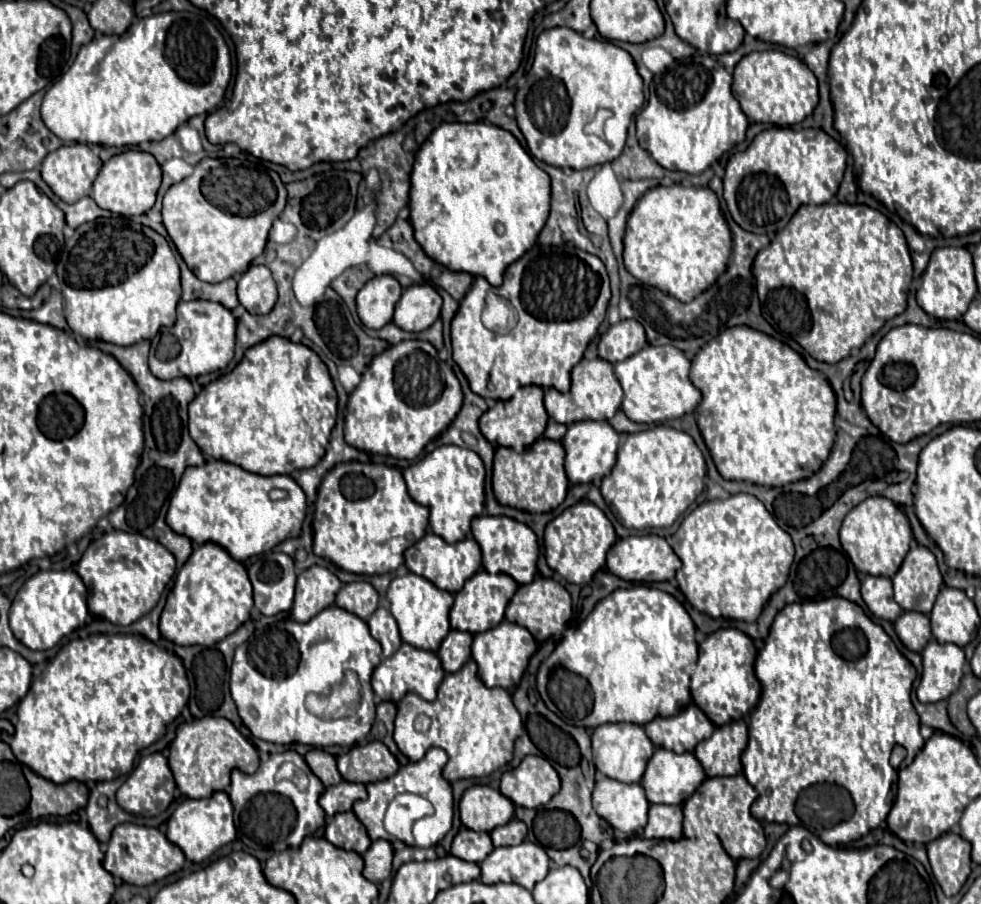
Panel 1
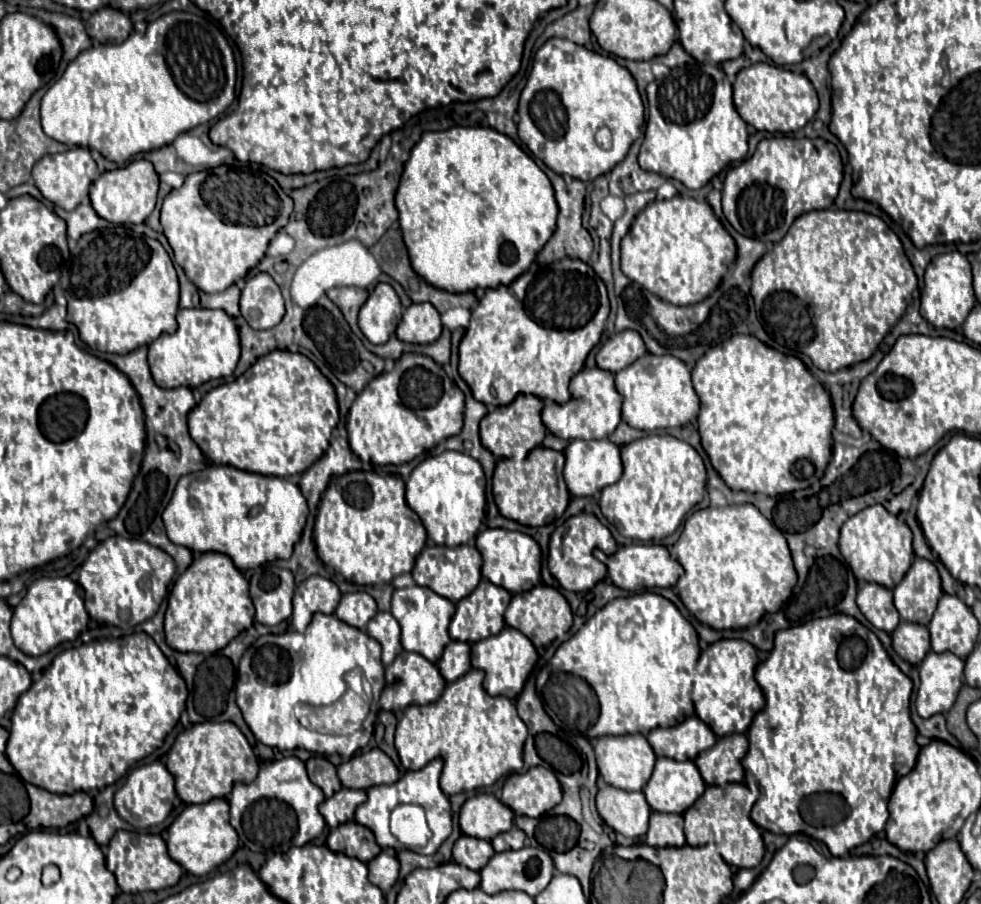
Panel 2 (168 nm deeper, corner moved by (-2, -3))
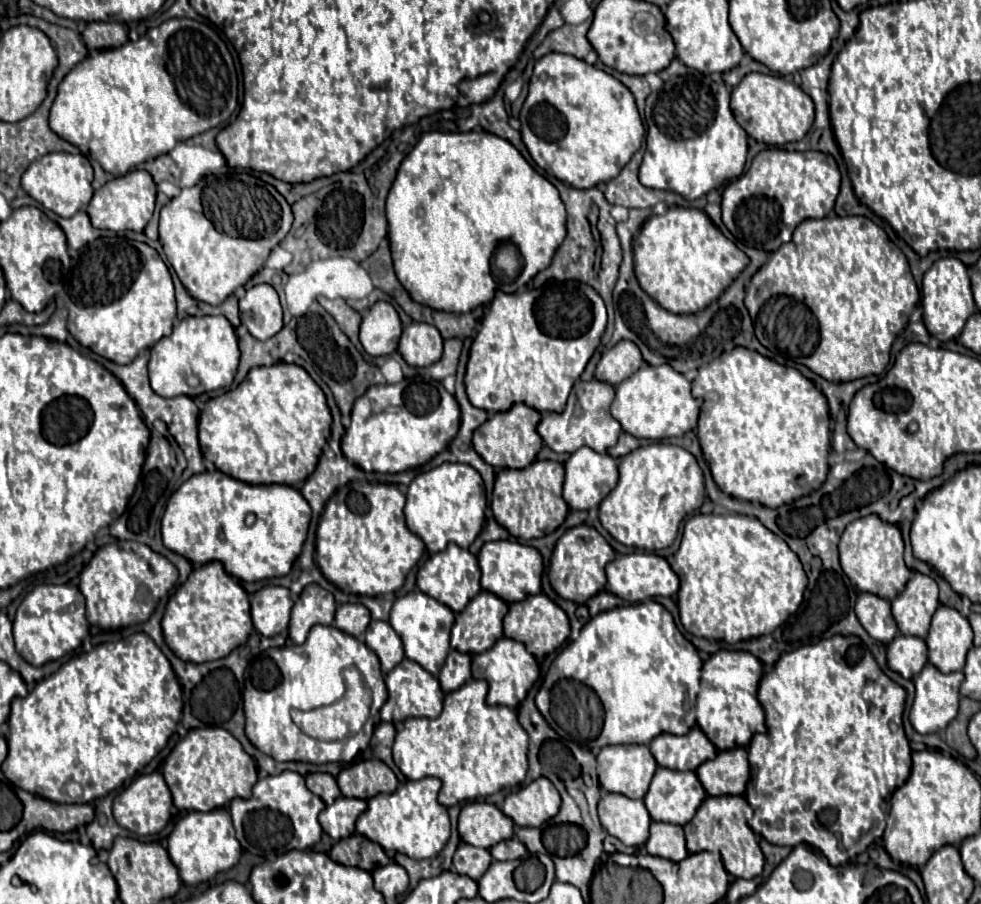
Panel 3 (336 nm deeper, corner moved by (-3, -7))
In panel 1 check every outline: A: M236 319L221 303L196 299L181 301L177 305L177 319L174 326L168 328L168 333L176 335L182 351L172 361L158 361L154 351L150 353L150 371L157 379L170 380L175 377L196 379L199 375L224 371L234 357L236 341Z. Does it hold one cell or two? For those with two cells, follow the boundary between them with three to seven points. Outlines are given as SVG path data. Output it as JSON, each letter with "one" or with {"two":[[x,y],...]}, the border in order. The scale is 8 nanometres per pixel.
{"A":"one"}

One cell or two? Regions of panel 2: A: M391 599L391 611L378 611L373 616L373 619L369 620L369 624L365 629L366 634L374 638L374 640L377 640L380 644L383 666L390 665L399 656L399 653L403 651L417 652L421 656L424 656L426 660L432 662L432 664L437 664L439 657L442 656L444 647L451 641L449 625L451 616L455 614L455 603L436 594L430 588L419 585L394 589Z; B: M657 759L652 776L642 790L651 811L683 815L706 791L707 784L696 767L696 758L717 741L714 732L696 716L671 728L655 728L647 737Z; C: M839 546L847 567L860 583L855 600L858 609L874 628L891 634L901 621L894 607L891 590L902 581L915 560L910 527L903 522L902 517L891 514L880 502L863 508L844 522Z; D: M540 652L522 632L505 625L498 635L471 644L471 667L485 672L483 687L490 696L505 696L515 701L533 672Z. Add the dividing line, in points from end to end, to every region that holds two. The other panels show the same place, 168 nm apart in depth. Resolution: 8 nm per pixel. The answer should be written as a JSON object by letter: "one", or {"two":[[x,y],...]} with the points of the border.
{"A":{"two":[[391,611],[390,613],[397,621],[400,629],[400,644],[403,650]]},"B":{"two":[[657,757],[665,756],[678,760],[692,759],[694,761]]},"C":{"two":[[859,582],[871,581],[879,583],[890,591]]},"D":"one"}

